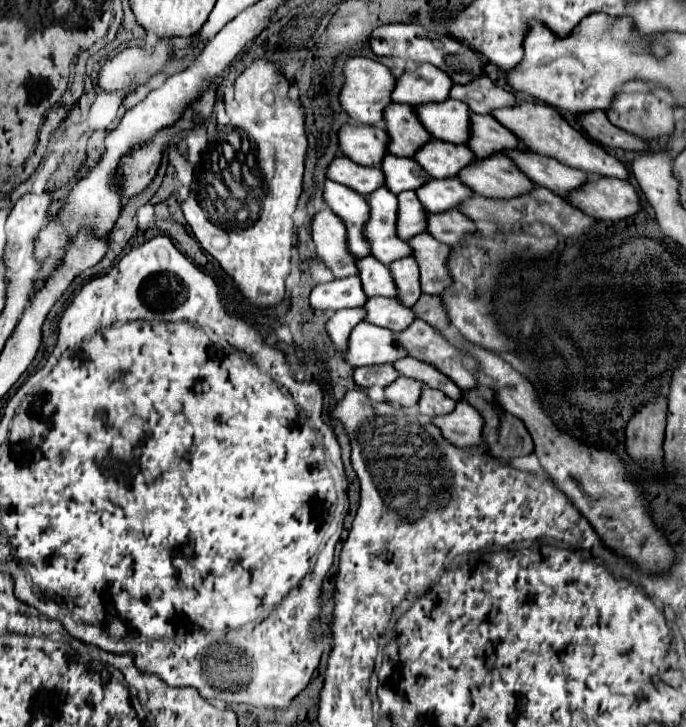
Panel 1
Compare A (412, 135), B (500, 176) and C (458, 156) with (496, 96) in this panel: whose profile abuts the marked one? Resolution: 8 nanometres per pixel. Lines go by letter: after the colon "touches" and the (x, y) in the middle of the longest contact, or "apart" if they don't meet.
A: apart
B: apart
C: apart

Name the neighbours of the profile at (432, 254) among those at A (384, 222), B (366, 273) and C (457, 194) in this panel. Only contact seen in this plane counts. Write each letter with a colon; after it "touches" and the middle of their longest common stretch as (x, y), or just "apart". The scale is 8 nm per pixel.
A: touches (409, 246)
B: apart
C: apart

